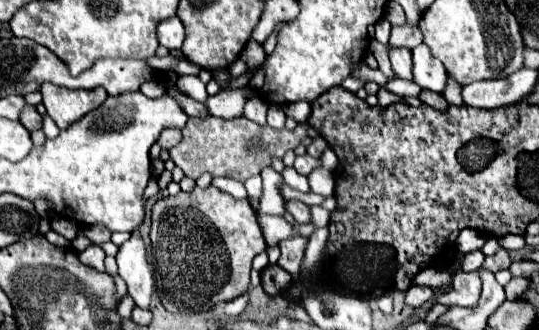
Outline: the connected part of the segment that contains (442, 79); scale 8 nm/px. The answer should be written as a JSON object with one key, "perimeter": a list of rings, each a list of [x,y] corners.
{"perimeter":[[[424,43],[412,49],[412,61],[414,61],[412,67],[414,83],[418,83],[424,89],[442,93],[446,87],[446,69],[442,67],[442,61],[436,59],[432,51],[424,47]]]}

